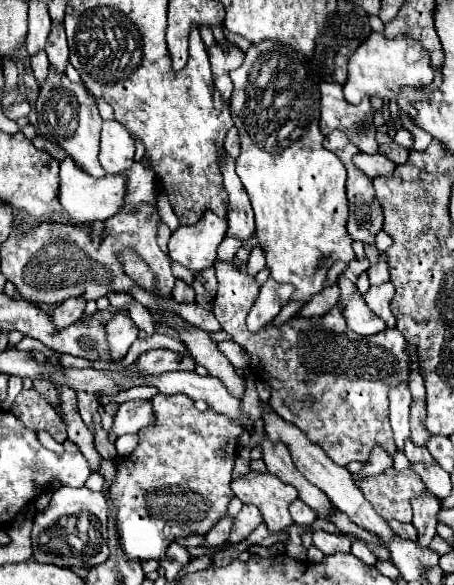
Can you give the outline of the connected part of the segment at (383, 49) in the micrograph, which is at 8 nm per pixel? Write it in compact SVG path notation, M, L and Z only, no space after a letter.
M373 32L349 60L349 78L343 86L343 94L351 104L359 104L363 96L379 96L383 100L395 100L403 86L423 88L429 86L431 82L433 82L433 68L427 52L421 48L419 42L415 42L409 36L397 36L389 40Z

